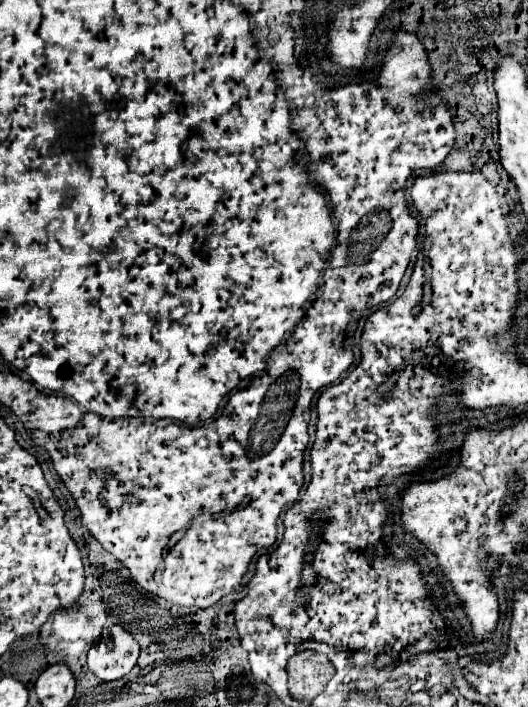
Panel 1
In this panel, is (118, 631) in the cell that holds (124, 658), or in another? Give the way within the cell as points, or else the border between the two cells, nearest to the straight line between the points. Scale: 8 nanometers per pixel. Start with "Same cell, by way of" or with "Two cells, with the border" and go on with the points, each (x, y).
Same cell, by way of (121, 646)

